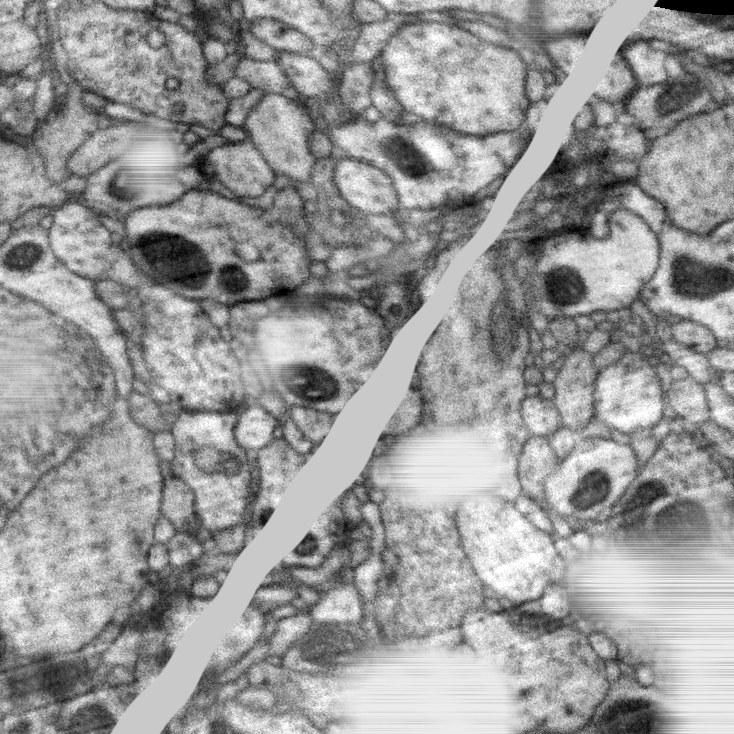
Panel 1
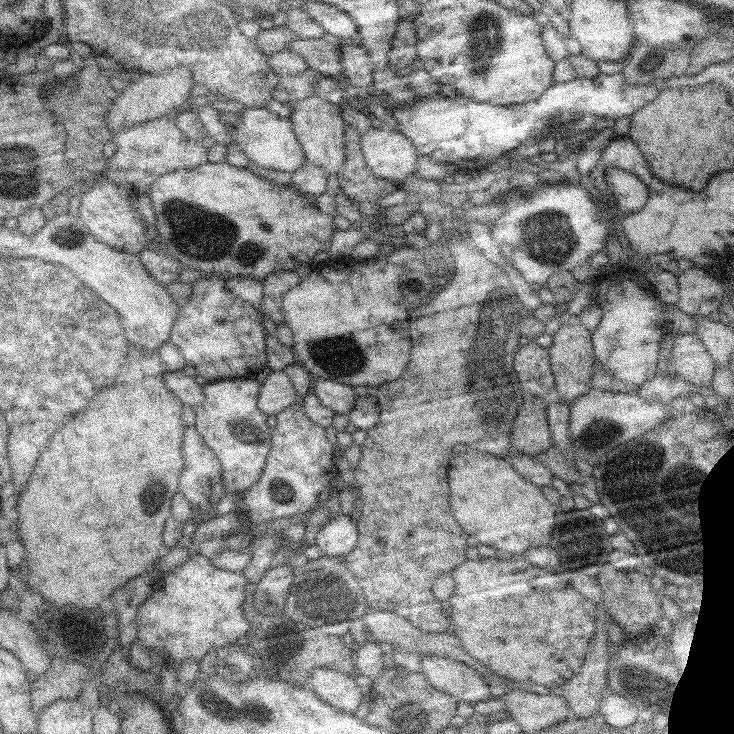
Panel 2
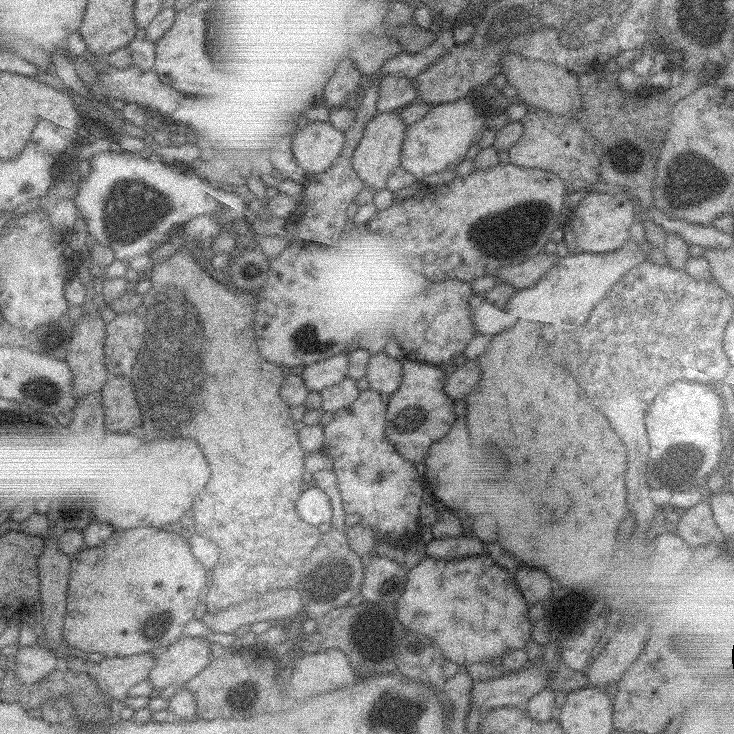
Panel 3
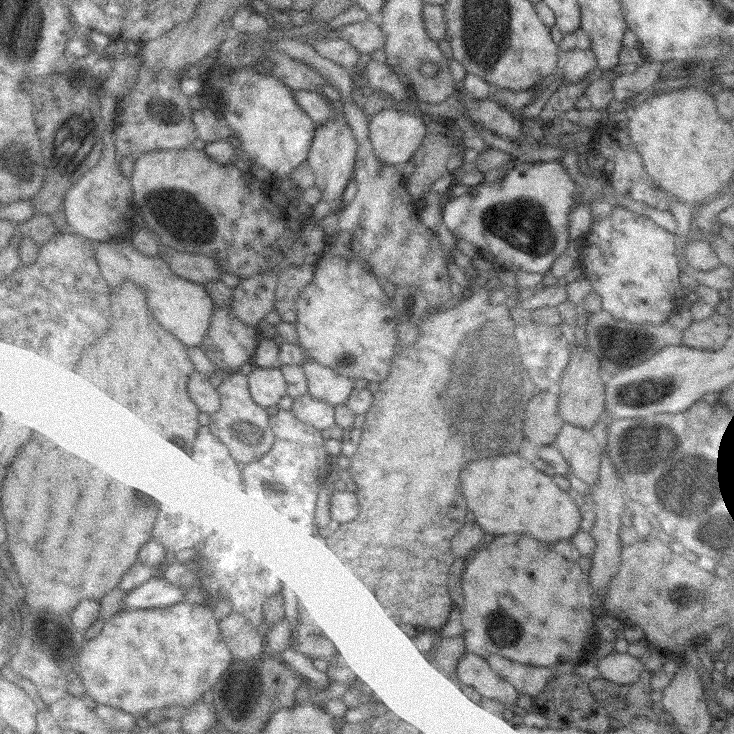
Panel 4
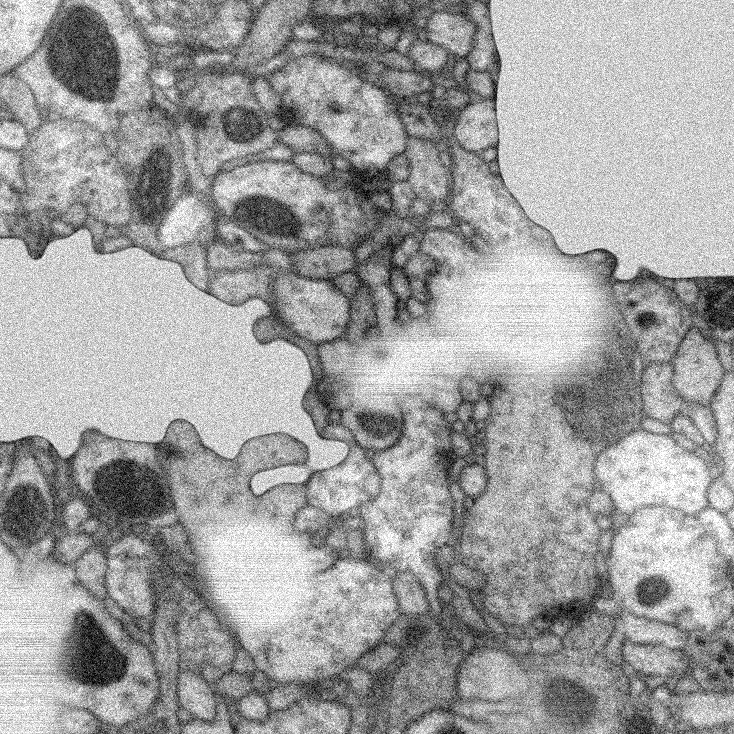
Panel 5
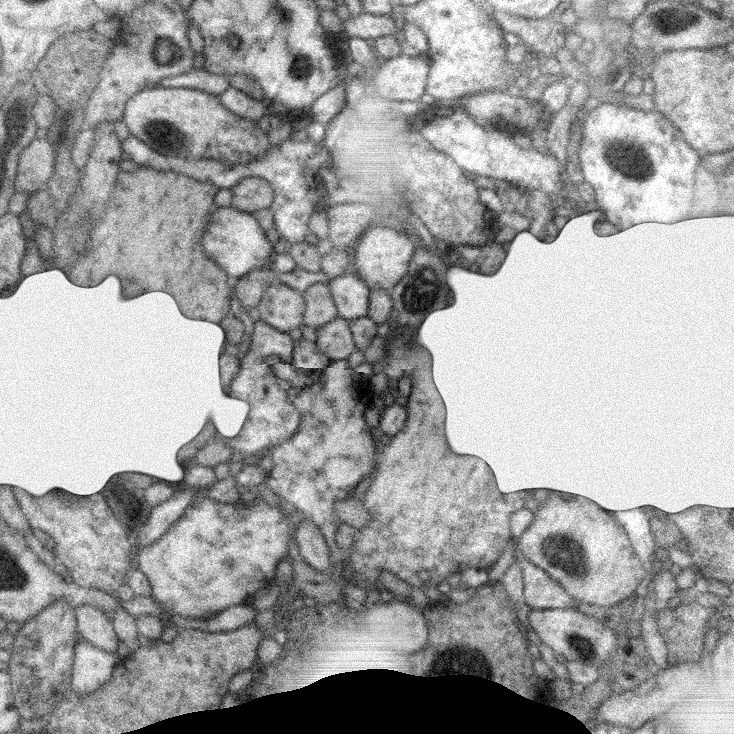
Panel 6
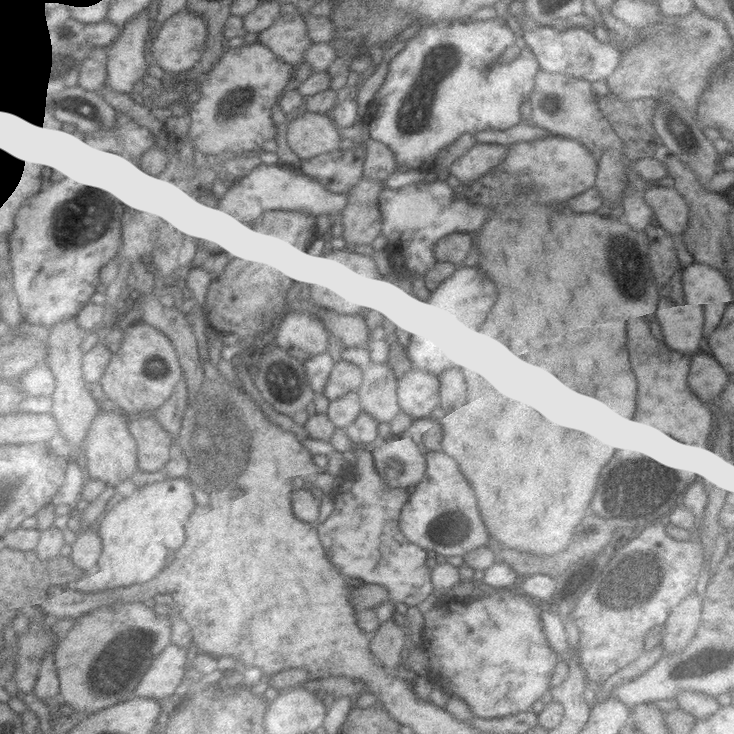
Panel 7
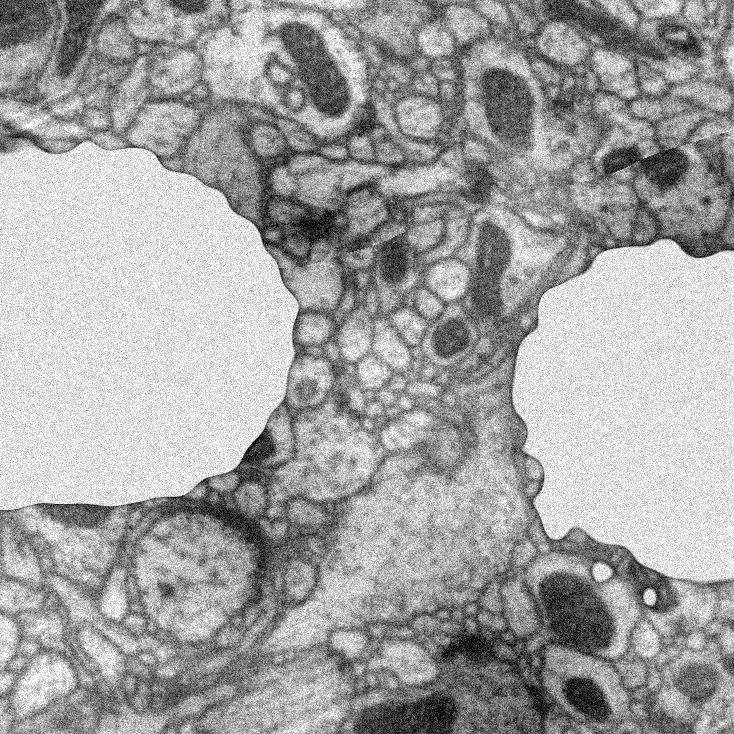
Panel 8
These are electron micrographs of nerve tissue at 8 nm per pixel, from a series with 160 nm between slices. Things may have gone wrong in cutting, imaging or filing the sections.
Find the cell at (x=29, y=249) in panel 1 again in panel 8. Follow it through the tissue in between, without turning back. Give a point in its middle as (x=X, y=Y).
(x=312, y=279)

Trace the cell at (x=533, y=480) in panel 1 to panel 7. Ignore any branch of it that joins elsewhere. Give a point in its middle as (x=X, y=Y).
(x=153, y=443)

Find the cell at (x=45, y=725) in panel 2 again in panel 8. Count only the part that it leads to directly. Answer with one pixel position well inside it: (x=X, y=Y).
(x=50, y=678)

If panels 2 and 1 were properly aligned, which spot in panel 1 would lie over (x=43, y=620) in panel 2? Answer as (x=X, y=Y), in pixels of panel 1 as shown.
(x=24, y=650)

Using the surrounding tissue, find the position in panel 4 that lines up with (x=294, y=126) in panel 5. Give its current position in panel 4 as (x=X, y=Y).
(x=211, y=118)

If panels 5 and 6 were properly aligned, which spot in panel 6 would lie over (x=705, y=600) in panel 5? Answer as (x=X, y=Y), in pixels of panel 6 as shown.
(x=609, y=571)

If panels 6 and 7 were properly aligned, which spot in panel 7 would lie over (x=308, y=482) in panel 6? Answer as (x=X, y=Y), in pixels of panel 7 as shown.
(x=391, y=575)

